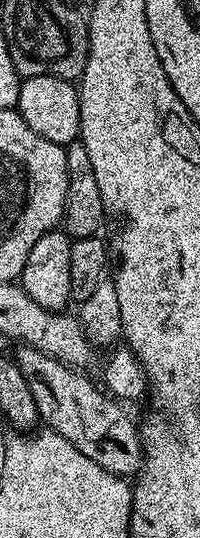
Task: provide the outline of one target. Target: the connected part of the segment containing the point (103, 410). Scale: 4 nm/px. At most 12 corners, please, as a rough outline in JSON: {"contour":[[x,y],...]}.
{"contour":[[22,346],[39,421],[115,476],[142,467],[125,407]]}

